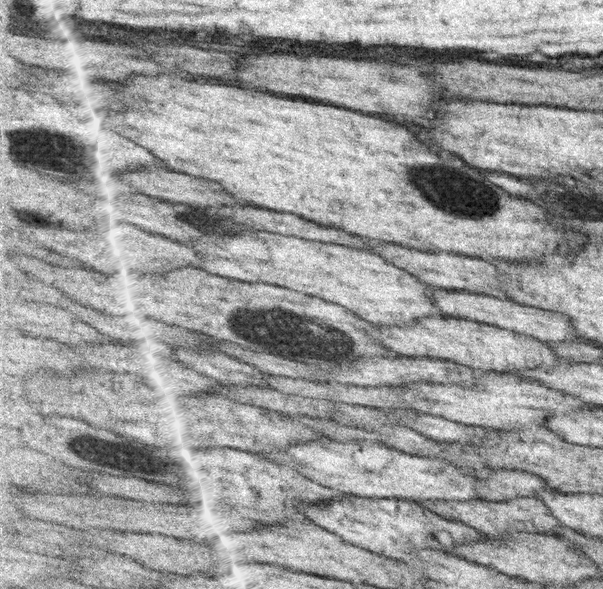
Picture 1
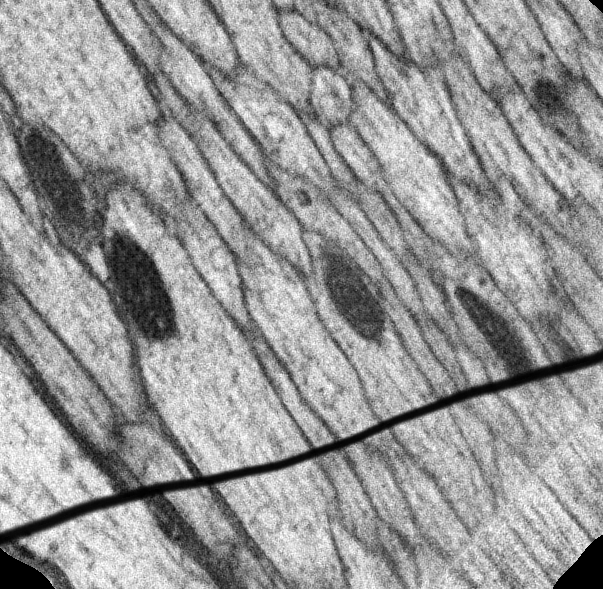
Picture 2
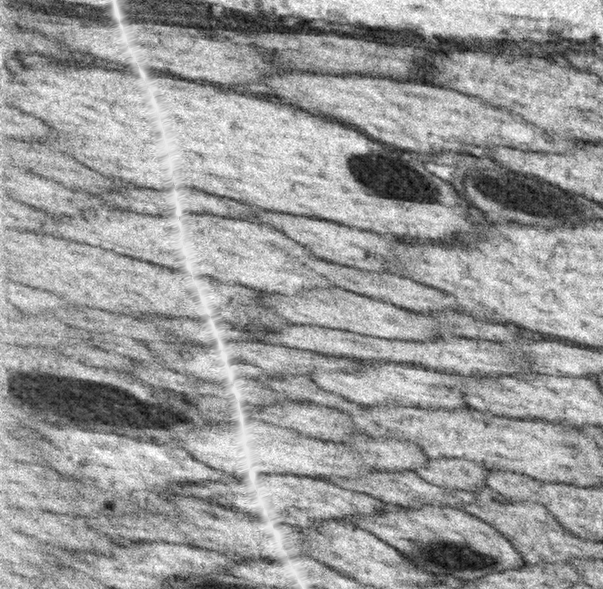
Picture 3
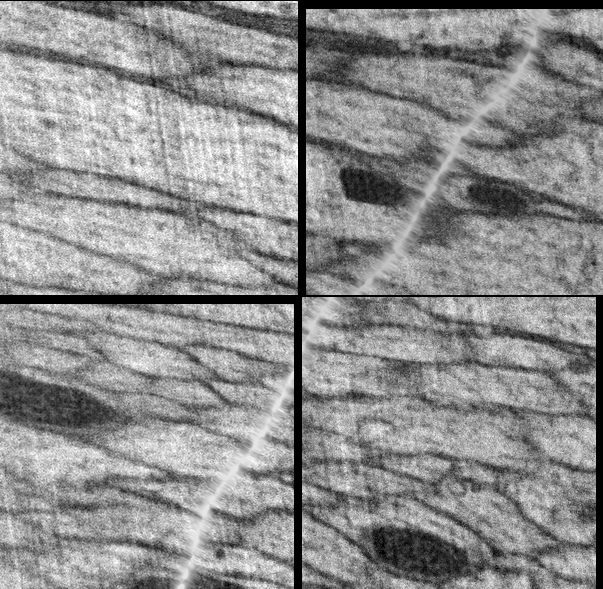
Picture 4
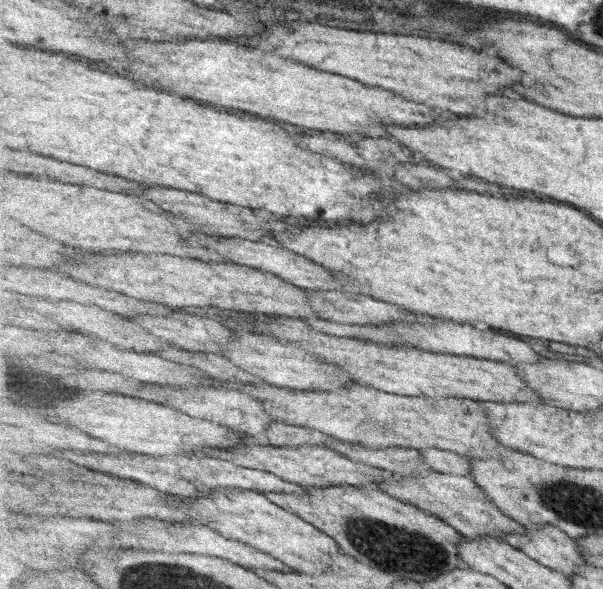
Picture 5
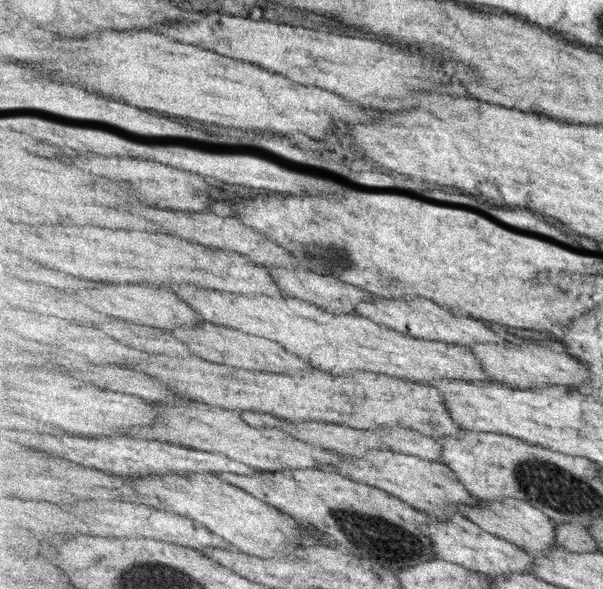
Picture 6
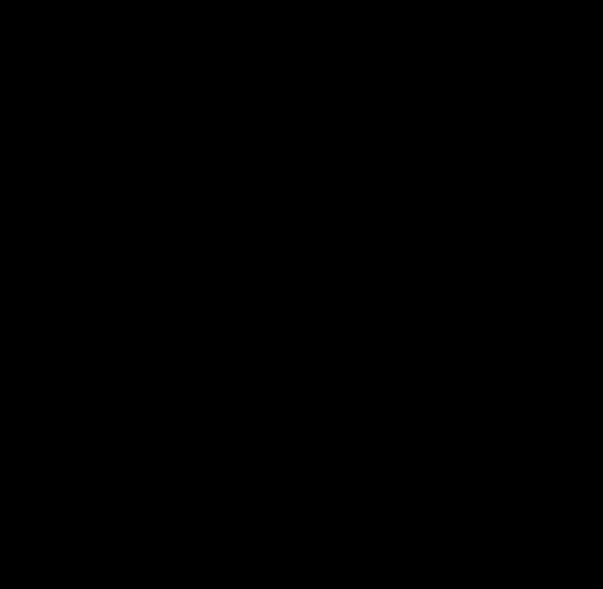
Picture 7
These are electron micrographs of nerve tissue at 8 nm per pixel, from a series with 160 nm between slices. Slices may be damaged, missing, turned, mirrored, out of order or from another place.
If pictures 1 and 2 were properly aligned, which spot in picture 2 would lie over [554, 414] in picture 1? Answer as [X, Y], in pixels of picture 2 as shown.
[206, 31]

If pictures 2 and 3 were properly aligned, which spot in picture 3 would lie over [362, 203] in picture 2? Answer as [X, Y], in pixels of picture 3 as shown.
[327, 402]

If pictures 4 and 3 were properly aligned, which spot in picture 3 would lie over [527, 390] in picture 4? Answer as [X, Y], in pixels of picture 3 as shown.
[530, 387]

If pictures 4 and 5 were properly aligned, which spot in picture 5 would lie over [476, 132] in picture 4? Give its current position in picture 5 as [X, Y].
[473, 129]

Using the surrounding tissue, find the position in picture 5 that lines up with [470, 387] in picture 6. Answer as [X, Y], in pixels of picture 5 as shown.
[469, 393]

